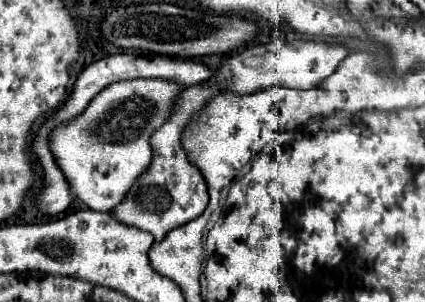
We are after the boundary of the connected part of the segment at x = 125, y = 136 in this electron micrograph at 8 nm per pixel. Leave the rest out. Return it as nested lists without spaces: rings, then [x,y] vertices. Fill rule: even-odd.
[[[166,79],[112,83],[92,99],[80,119],[74,119],[68,127],[60,127],[60,131],[52,135],[52,151],[60,169],[68,175],[76,197],[92,211],[112,211],[126,199],[130,189],[138,185],[154,157],[150,137],[170,119],[182,91],[182,85]]]

